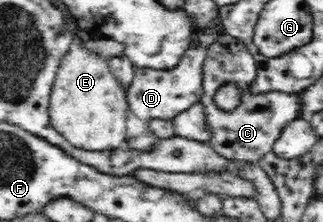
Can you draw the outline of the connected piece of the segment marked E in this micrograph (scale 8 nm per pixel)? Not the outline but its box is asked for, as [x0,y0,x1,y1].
[49,32,128,151]

